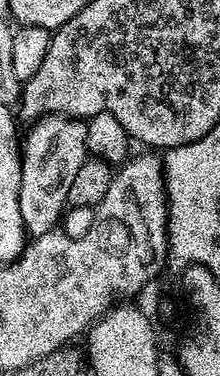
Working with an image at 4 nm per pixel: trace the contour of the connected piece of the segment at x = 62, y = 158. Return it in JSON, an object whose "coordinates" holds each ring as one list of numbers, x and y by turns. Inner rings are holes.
{"coordinates":[[48,116,38,119,31,131,26,131,21,146,23,167,21,168,21,220,28,235,38,236,56,229,63,209,68,209,69,188,77,172,86,164,87,122,66,116]]}

